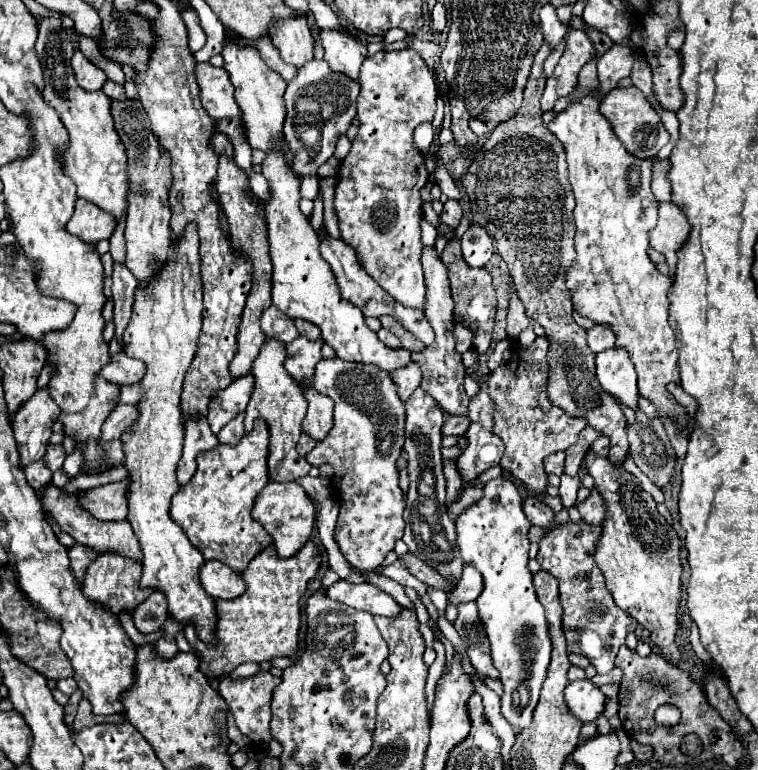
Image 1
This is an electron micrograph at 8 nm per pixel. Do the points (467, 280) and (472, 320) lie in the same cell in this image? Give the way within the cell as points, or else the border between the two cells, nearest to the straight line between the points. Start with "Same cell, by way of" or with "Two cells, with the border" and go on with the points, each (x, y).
Same cell, by way of (463, 312)

